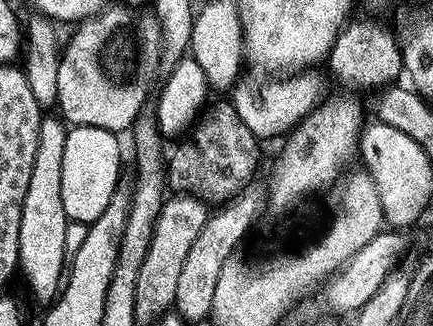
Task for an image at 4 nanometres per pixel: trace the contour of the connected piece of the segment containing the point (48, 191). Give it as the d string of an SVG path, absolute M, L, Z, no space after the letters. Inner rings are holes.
M62 118L39 120L39 144L33 157L33 173L29 173L29 189L25 189L25 200L22 202L21 226L18 230L19 271L24 275L32 295L44 305L52 304L60 292L65 268L67 265L67 231L71 221L67 215L67 207L63 205L65 180L63 178L63 162L65 161L65 137L69 127Z

